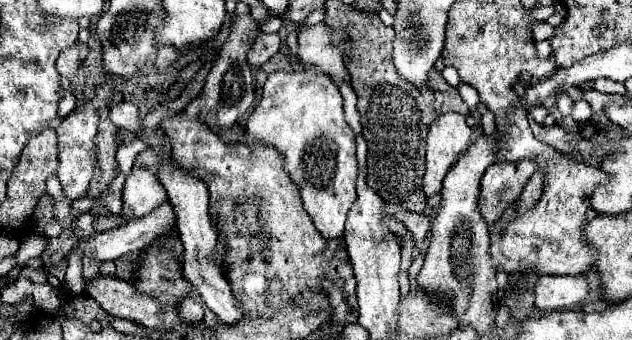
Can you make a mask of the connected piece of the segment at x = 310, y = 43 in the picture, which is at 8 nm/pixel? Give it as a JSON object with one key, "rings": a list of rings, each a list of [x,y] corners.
{"rings":[[[324,24],[310,26],[298,34],[298,58],[302,64],[314,64],[322,68],[328,76],[350,80],[342,52],[330,42],[330,32],[324,28]]]}

